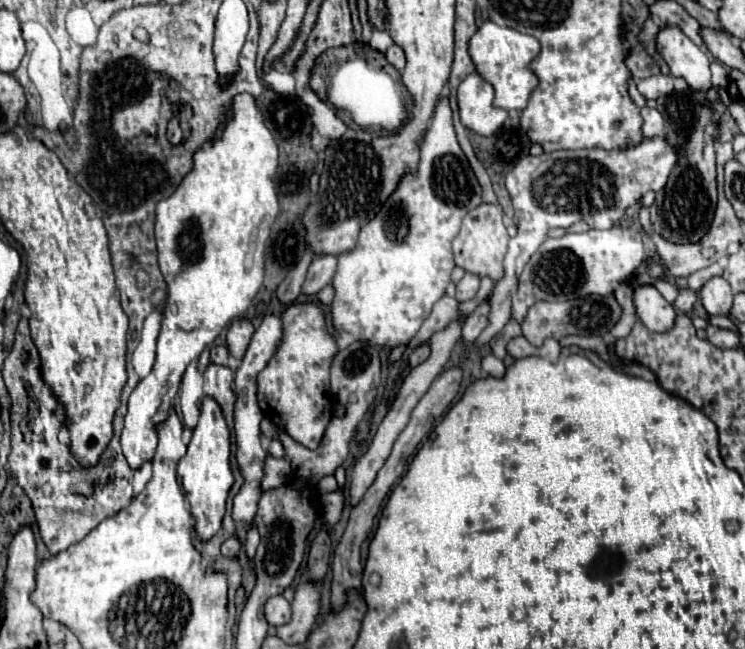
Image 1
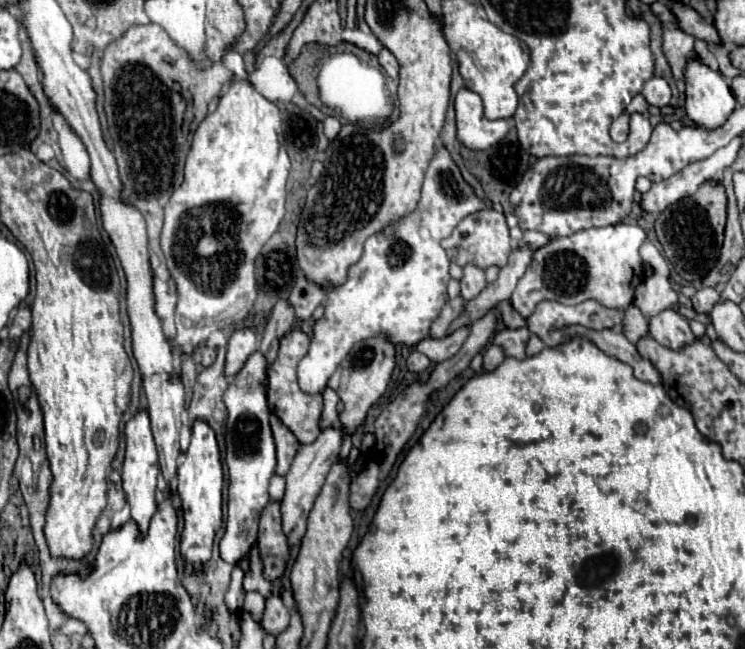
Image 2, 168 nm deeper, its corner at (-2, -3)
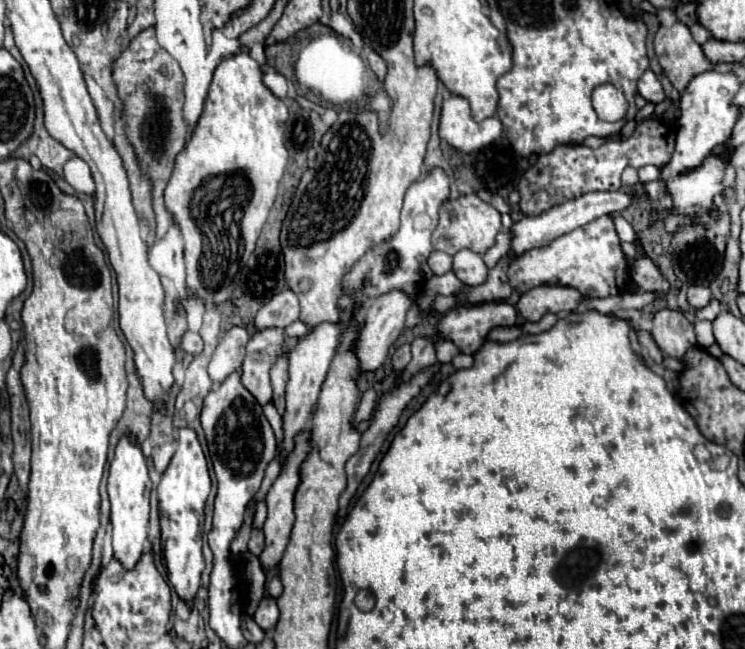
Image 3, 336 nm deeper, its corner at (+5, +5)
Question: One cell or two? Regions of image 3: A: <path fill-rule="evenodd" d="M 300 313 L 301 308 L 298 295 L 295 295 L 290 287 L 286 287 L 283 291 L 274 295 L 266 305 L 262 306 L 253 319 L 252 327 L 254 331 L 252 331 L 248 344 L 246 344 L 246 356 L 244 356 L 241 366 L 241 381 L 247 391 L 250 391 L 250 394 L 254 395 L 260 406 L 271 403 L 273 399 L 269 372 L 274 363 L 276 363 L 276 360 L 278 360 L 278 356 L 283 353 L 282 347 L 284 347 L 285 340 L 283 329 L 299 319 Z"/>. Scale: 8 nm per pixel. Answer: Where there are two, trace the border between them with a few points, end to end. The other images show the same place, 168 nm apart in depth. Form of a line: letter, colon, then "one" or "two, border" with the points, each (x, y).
A: two, border (282, 329), (279, 326), (265, 326), (254, 330)

